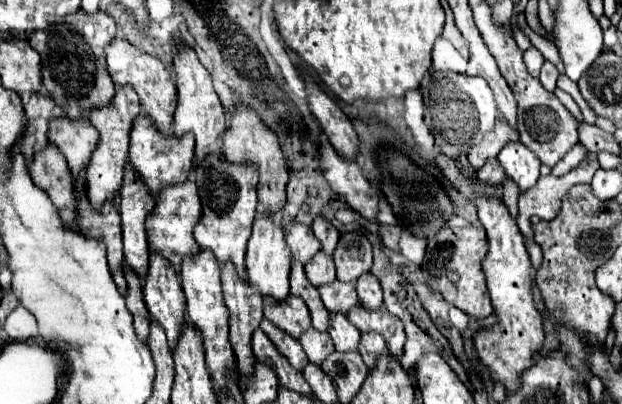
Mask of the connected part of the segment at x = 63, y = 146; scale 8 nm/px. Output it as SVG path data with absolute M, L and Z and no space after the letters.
M59 118L49 122L49 142L65 156L71 174L77 178L89 164L93 150L99 144L99 132L89 120Z

